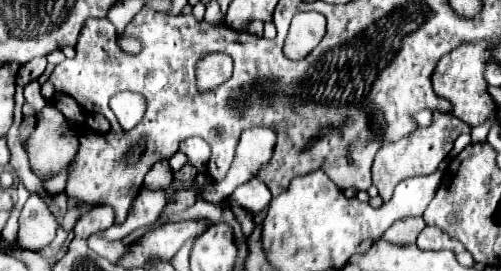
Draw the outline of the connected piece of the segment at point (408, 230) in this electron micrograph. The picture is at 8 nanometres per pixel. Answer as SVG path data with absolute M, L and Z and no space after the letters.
M421 216L417 218L405 218L405 220L399 220L397 224L393 224L383 240L387 242L395 242L395 244L413 244L419 236L419 232L425 228L425 220Z

